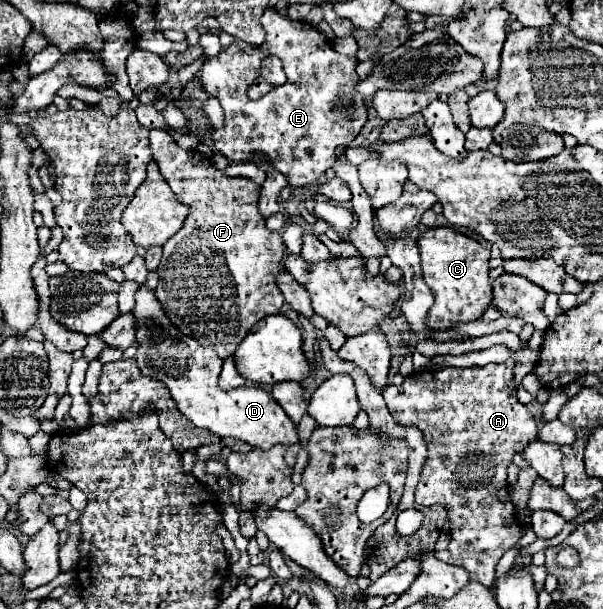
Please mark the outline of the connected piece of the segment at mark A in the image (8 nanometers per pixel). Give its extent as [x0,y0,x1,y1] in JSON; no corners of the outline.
[382,361,538,587]

